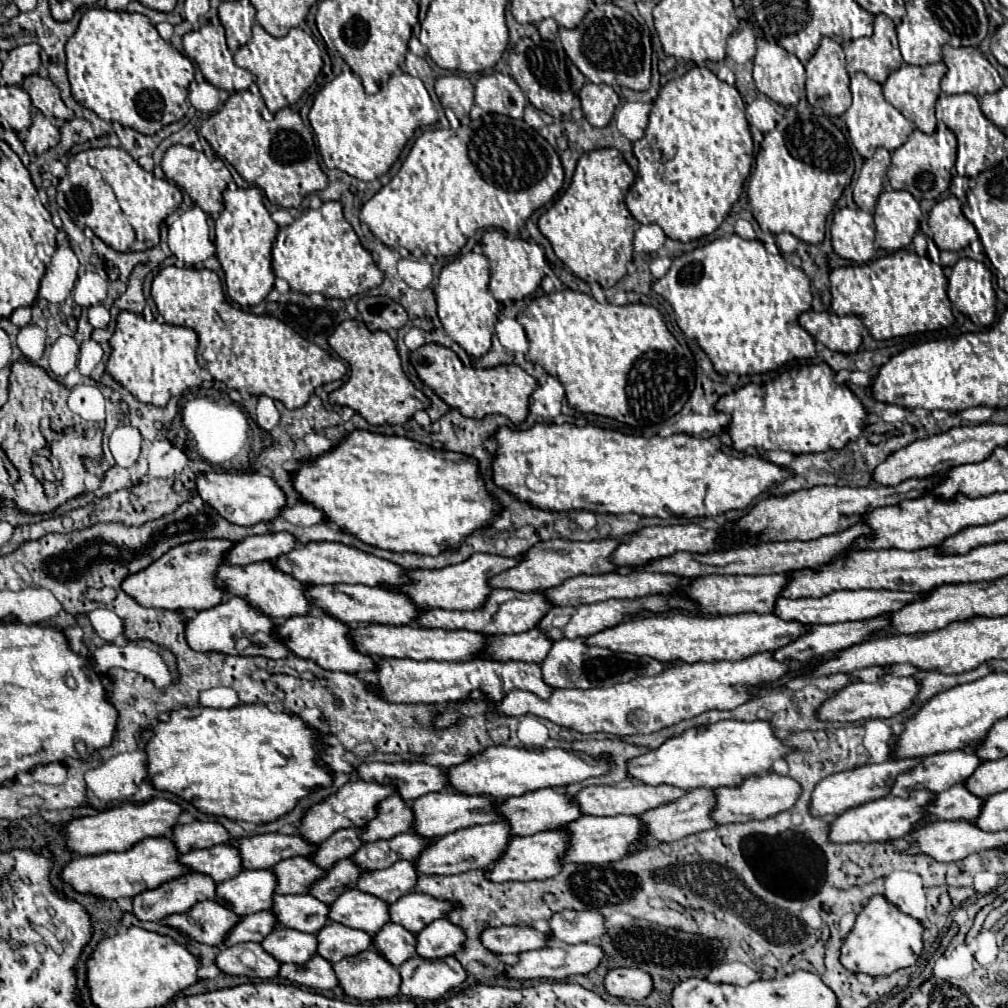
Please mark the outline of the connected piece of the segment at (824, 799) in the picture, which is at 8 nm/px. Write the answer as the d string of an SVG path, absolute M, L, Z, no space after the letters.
M888 760L888 762L882 762L882 764L868 764L868 766L858 766L854 770L848 770L848 772L838 772L838 774L832 774L830 778L824 778L818 782L818 786L814 788L812 792L812 798L810 798L810 814L814 818L834 818L834 814L840 814L842 810L850 808L850 806L858 806L862 802L868 802L868 800L874 800L874 798L882 798L890 792L890 782L894 782L894 778L900 774L900 772L906 772L910 770L910 766L916 766L920 760Z

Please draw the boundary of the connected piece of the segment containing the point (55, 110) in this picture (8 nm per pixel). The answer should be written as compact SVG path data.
M32 74L24 80L22 88L30 94L32 104L44 114L44 116L54 116L60 120L72 120L74 112L66 108L62 102L60 90L50 82L50 78L40 78L38 74Z

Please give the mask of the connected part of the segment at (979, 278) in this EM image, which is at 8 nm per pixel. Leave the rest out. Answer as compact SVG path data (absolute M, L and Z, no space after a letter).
M960 258L948 278L948 298L976 326L990 326L996 316L992 272L972 258Z

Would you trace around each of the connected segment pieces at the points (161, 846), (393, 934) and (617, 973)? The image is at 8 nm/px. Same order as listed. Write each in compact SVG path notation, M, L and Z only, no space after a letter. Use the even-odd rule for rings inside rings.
M144 838L124 852L102 852L94 856L76 856L62 870L60 880L70 884L78 894L92 894L96 898L132 898L144 890L156 888L166 880L186 874L188 868L178 862L174 844L168 838Z
M388 922L372 936L372 948L392 966L400 966L414 956L414 936L406 928Z
M614 968L604 976L604 988L616 998L642 1000L652 992L652 978L634 968Z

